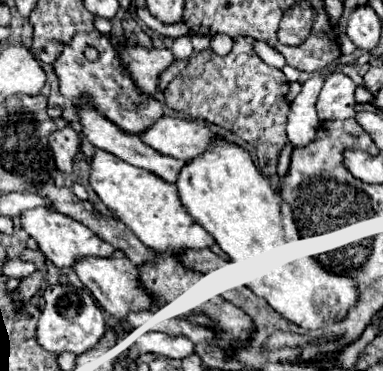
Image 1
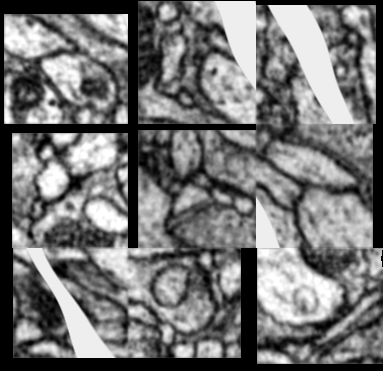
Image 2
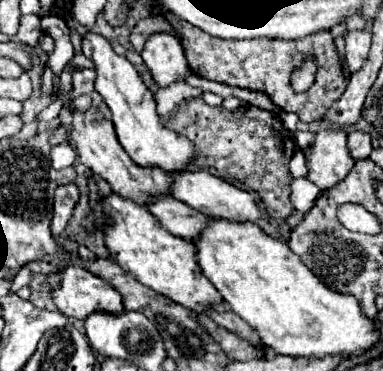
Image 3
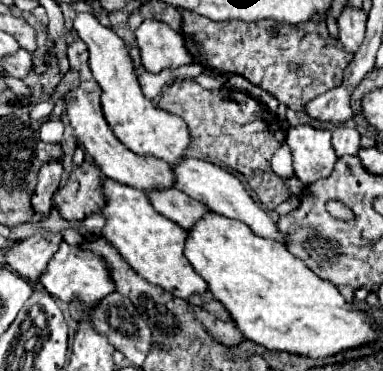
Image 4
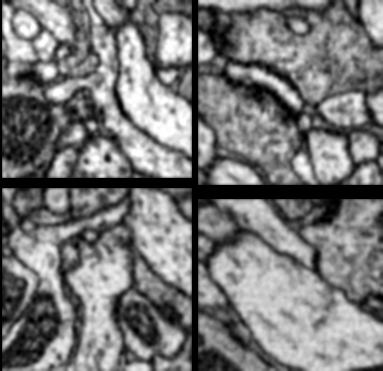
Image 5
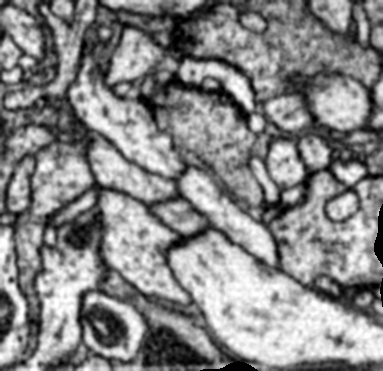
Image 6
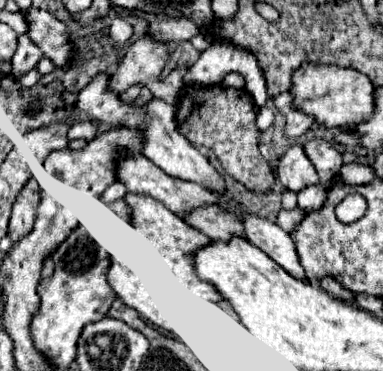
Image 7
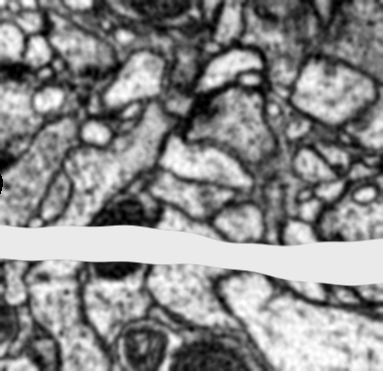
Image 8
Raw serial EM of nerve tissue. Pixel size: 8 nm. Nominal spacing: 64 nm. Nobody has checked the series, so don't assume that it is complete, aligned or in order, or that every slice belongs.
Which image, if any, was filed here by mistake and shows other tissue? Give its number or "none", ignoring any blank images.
none

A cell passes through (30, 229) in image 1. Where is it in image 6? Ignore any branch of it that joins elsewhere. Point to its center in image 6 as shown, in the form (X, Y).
(73, 267)

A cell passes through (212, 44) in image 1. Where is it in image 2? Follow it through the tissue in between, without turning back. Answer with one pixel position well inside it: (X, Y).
(244, 203)

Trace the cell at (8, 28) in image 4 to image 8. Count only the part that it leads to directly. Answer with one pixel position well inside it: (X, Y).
(79, 51)

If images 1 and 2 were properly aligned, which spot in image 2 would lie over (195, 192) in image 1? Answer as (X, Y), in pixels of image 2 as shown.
(305, 214)

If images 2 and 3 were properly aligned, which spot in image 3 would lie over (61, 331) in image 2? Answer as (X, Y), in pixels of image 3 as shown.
(204, 361)

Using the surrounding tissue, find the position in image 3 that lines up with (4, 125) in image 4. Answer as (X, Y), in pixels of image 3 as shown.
(15, 155)

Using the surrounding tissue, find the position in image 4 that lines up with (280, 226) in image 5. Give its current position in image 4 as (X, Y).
(262, 217)

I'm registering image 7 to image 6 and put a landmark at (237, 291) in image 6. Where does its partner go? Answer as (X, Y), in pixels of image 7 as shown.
(257, 284)

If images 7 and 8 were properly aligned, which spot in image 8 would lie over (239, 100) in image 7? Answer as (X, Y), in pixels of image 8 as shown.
(248, 94)

